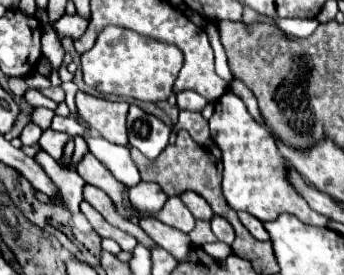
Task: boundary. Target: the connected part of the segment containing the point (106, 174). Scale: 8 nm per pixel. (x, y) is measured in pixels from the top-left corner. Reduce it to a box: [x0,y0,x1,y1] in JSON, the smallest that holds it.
[76,153,128,217]

